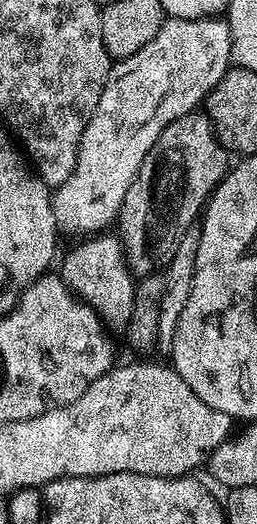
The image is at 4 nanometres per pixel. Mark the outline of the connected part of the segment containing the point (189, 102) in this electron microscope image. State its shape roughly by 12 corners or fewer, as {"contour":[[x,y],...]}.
{"contour":[[223,19],[164,20],[103,89],[55,220],[106,230],[161,131],[227,74]]}

